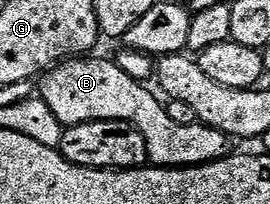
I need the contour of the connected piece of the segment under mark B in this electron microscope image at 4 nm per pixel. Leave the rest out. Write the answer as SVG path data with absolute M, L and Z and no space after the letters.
M79 56L59 62L54 69L41 75L40 96L48 108L52 108L56 120L60 120L63 128L104 120L130 122L144 136L146 156L149 165L154 168L205 166L207 162L217 162L219 158L227 157L227 135L211 126L185 126L177 122L162 107L163 99L149 90L149 85L128 76L128 72L124 72L117 61L110 59L109 62L106 58L94 57Z

